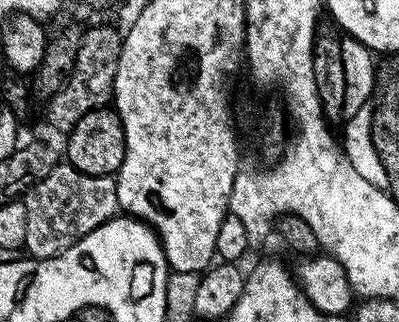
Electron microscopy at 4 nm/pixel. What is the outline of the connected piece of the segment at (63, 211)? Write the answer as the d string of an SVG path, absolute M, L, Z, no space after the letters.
M67 162L57 163L46 178L23 193L22 199L26 206L26 242L23 251L37 260L57 256L59 252L74 246L74 242L86 238L90 230L98 230L98 226L117 215L120 207L112 176L82 174L82 170Z

